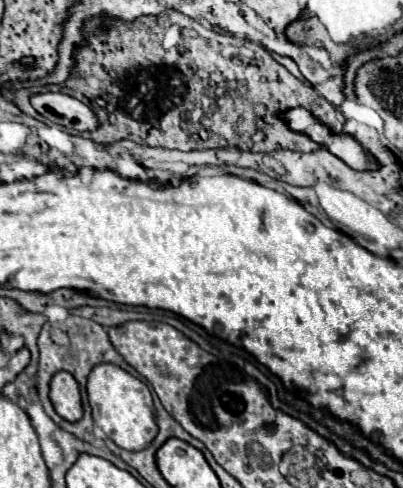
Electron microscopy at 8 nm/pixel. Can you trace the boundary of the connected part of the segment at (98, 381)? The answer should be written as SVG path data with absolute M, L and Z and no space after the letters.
M102 363L100 367L92 369L92 375L88 377L88 401L96 427L126 451L142 451L158 435L150 389L140 379L132 377L116 365Z

